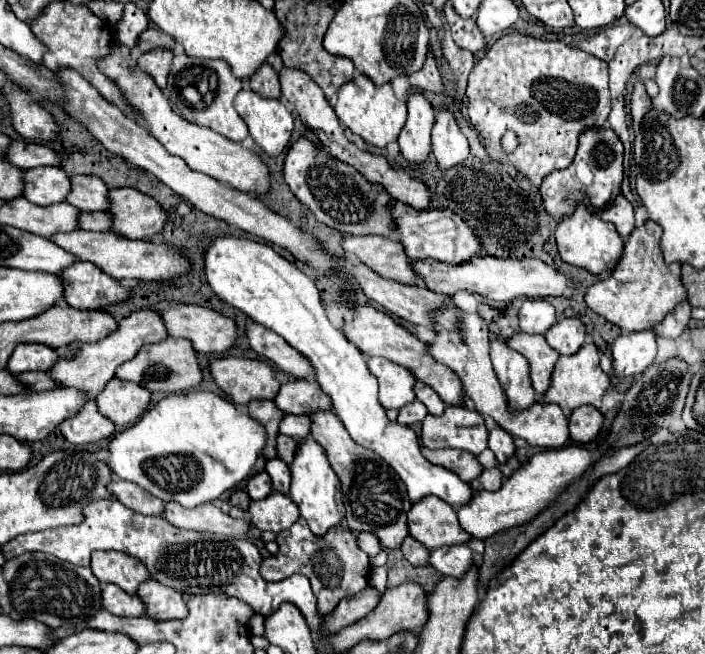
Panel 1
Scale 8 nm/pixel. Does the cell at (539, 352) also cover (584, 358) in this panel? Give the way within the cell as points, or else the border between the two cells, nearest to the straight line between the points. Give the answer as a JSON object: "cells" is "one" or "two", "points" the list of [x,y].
{"cells":"two","points":[[540,396],[545,394],[551,386],[553,371],[560,356]]}

